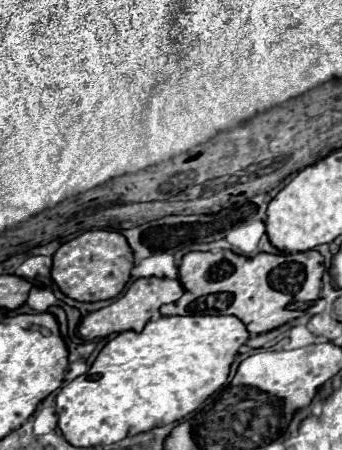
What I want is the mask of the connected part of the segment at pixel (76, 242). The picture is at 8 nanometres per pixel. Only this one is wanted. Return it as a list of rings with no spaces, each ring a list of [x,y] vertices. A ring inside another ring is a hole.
[[[85,231],[63,243],[53,255],[51,277],[59,289],[75,301],[105,301],[117,297],[127,285],[133,269],[133,251],[117,231]]]

